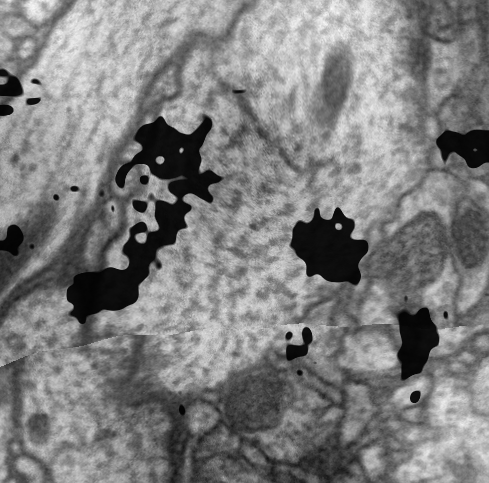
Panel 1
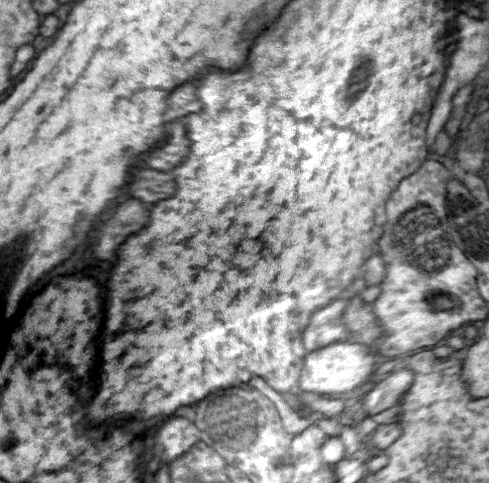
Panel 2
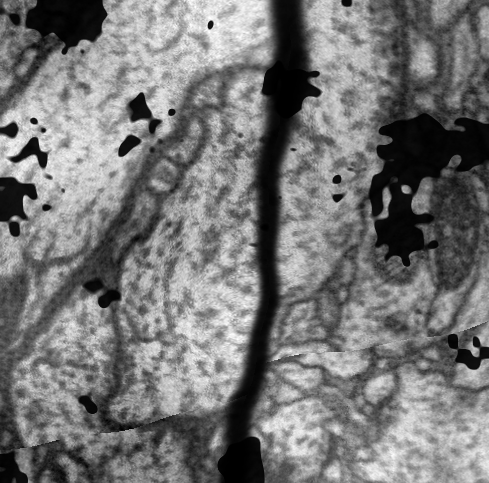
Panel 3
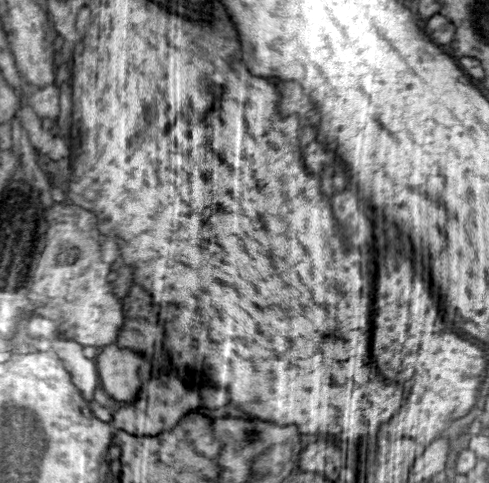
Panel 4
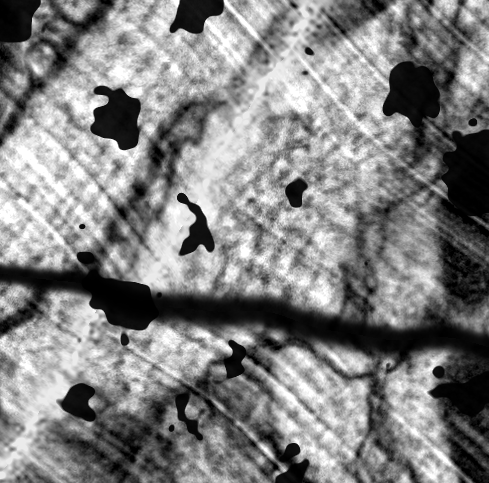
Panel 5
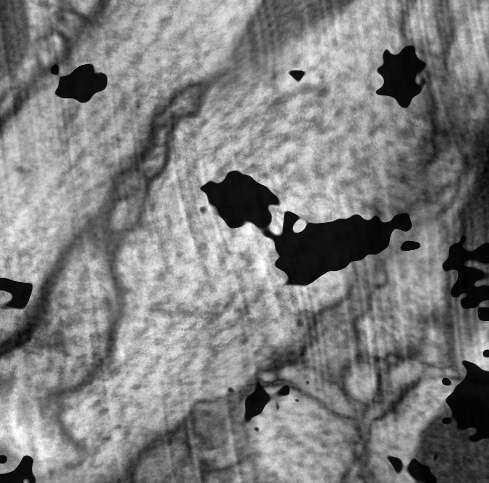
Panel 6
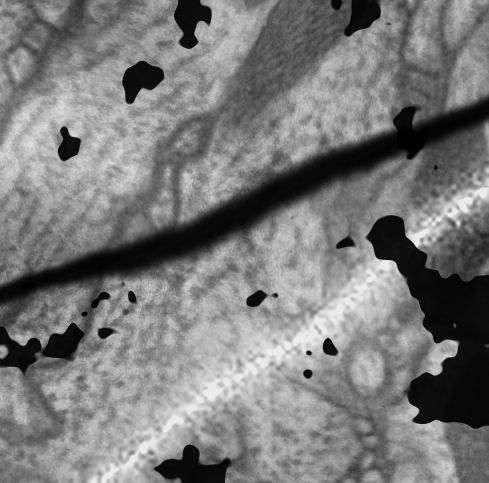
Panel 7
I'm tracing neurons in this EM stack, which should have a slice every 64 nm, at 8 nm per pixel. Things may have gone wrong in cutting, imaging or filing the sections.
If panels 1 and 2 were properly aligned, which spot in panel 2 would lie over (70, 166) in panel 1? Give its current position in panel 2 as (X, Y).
(66, 163)

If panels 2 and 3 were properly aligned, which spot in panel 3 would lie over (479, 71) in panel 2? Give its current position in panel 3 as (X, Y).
(441, 81)

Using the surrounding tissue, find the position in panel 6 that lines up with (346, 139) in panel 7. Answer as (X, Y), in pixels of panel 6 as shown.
(347, 93)

